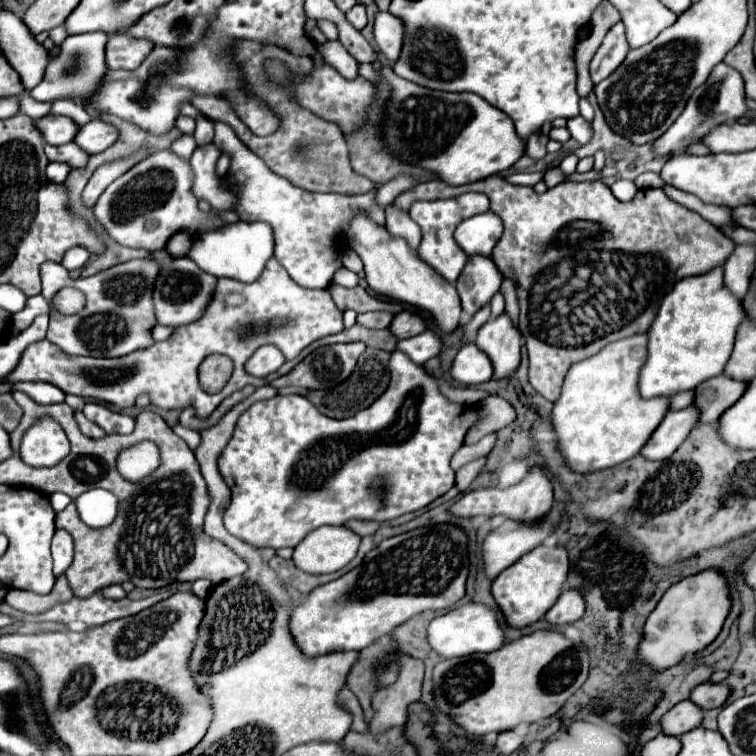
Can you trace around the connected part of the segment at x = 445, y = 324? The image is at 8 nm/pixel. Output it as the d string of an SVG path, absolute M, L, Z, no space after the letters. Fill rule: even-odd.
M355 214L347 232L347 238L351 242L351 248L359 254L365 266L365 278L367 284L389 298L395 298L399 302L415 304L421 310L427 310L437 326L443 332L453 332L459 326L461 320L461 300L455 290L455 284L447 282L441 274L437 274L429 264L425 264L417 250L409 248L409 244L403 238L391 236L385 226L379 226L373 222L367 214Z

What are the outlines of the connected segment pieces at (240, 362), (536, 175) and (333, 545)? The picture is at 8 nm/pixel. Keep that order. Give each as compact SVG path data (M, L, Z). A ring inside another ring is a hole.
M271 258L263 274L251 282L243 284L231 278L219 278L217 290L205 314L185 326L179 326L173 336L165 342L157 342L147 350L133 352L123 358L83 358L69 356L59 346L41 340L27 348L15 372L7 382L49 382L61 388L65 394L75 394L83 398L93 398L99 402L115 404L119 408L129 408L135 398L147 392L153 404L165 410L195 406L197 416L207 418L223 398L241 390L245 384L263 386L263 378L255 378L245 372L245 362L261 344L275 344L283 350L287 360L293 360L311 342L337 334L343 330L343 312L335 306L329 290L309 290L287 274L287 270ZM209 354L225 354L235 362L235 372L225 388L217 394L207 394L201 390L197 380L197 368Z
M515 172L505 176L509 184L519 184L519 186L535 186L539 180L543 180L543 172Z
M321 526L295 548L293 562L307 574L329 574L345 568L359 550L361 536L345 526Z

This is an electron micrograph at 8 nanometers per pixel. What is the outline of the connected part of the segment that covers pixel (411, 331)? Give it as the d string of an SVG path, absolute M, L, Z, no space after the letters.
M409 310L397 314L397 316L393 318L393 322L391 322L391 332L393 332L399 340L401 340L401 338L417 336L417 334L421 334L421 332L425 332L425 330L427 330L425 320L423 320L419 314L409 312Z

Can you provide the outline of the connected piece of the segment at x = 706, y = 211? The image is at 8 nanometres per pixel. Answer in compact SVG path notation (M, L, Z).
M665 184L663 190L665 190L665 194L667 194L671 200L675 200L675 202L679 202L681 206L697 212L699 216L703 216L707 222L711 222L711 224L715 224L715 226L733 224L733 220L731 220L731 210L729 210L729 208L721 208L721 206L715 206L715 204L707 204L707 202L699 200L697 196L691 196L689 192L681 192L679 188L669 186L669 184Z

